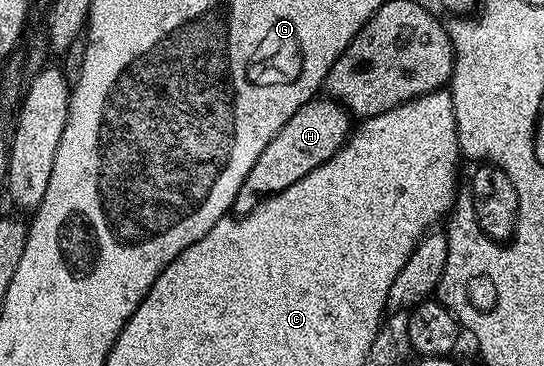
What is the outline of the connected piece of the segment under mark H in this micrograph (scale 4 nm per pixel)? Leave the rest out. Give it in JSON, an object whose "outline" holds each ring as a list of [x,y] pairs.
{"outline":[[[315,96],[305,102],[287,120],[284,128],[280,128],[280,132],[268,140],[268,148],[264,148],[256,164],[252,164],[252,172],[244,176],[244,184],[240,184],[240,192],[236,192],[233,213],[241,216],[252,212],[252,208],[256,208],[263,198],[284,192],[296,184],[296,180],[308,176],[308,172],[312,172],[320,163],[327,162],[345,144],[351,133],[351,115],[339,102],[329,96]]]}

